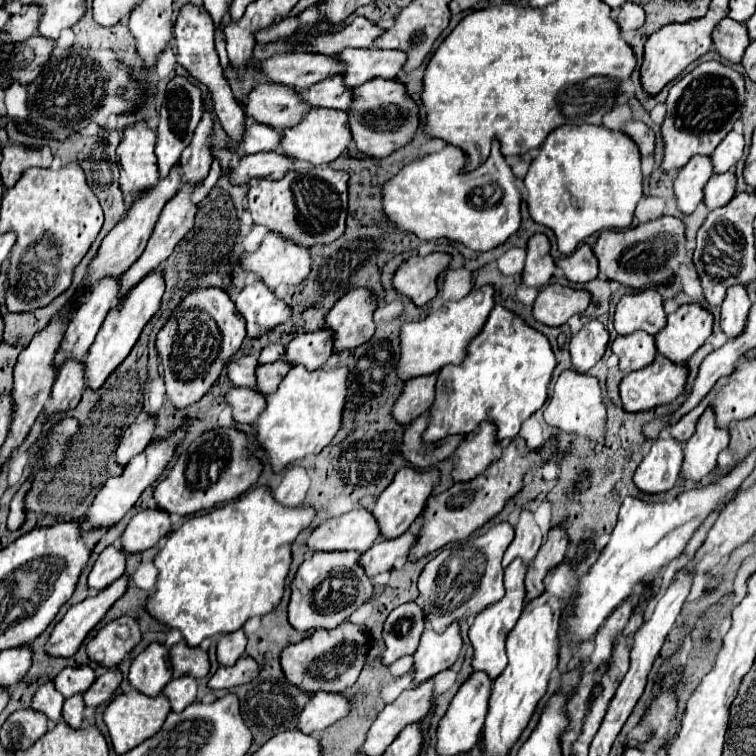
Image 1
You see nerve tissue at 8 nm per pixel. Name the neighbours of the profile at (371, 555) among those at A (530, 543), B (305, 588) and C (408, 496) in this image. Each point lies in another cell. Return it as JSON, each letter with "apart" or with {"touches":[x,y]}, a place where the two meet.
{"A":"apart","B":{"touches":[362,567]},"C":{"touches":[396,537]}}

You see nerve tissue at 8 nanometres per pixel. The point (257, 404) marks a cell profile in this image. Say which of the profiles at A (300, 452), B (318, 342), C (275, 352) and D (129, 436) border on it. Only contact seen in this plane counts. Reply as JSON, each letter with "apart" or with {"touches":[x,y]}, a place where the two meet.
{"A":{"touches":[261,412]},"B":"apart","C":"apart","D":"apart"}

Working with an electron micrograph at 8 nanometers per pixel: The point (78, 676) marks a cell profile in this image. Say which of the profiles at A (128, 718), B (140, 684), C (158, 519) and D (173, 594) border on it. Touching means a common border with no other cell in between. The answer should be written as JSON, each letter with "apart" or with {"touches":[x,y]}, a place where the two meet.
{"A":"apart","B":"apart","C":"apart","D":"apart"}

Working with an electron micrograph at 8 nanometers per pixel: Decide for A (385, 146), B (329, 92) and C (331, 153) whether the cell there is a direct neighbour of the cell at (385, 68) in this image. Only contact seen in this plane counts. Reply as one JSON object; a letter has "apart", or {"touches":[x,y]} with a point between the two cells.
{"A":{"touches":[372,79]},"B":{"touches":[343,82]},"C":"apart"}

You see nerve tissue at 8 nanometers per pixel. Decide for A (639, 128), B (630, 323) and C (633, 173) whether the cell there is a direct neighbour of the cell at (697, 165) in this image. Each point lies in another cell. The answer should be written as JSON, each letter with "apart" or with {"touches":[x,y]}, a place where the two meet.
{"A":"apart","B":"apart","C":"apart"}

